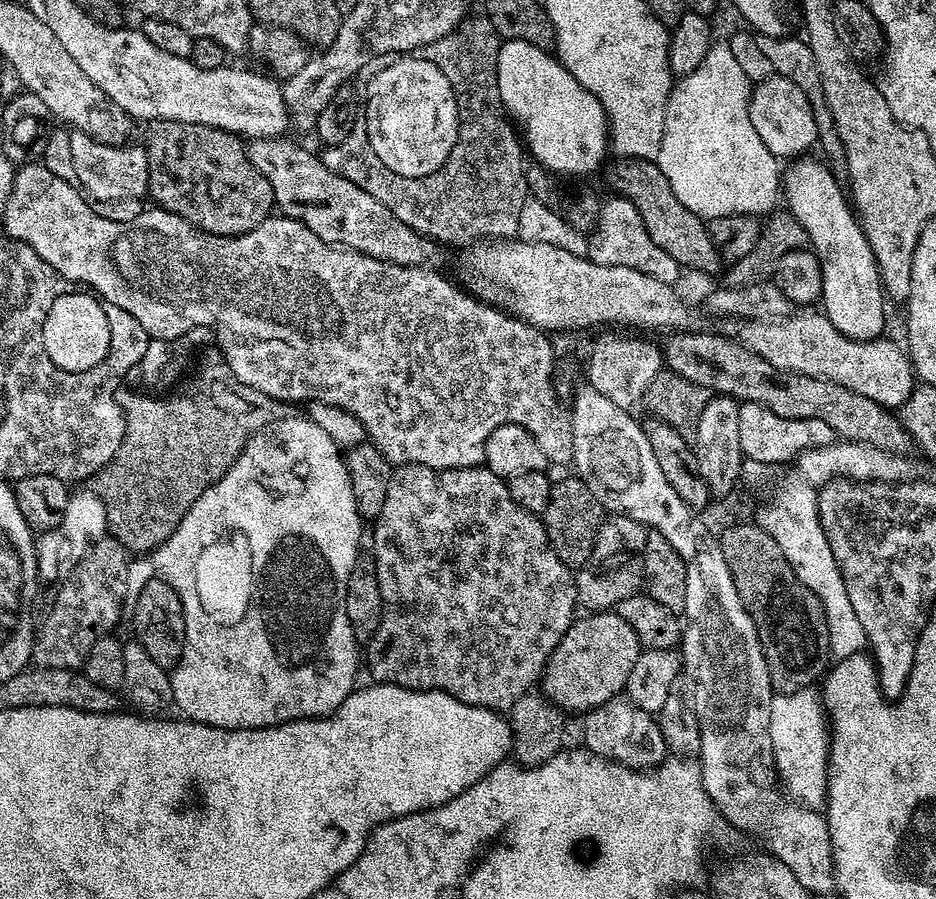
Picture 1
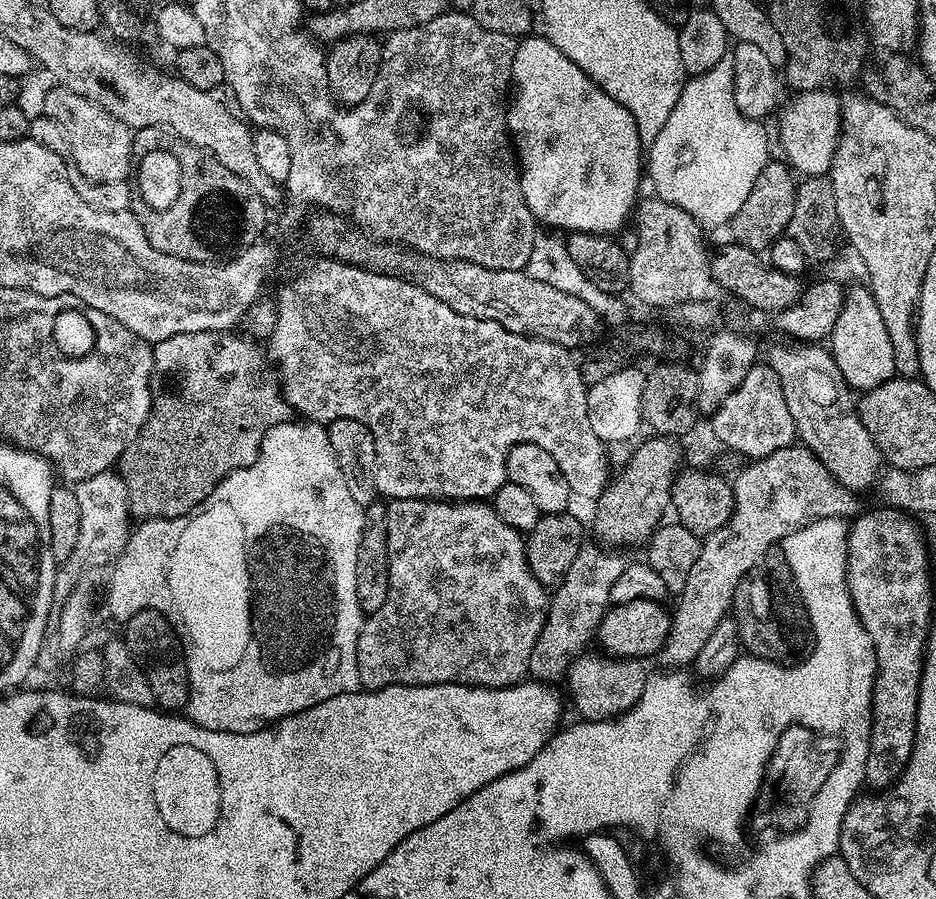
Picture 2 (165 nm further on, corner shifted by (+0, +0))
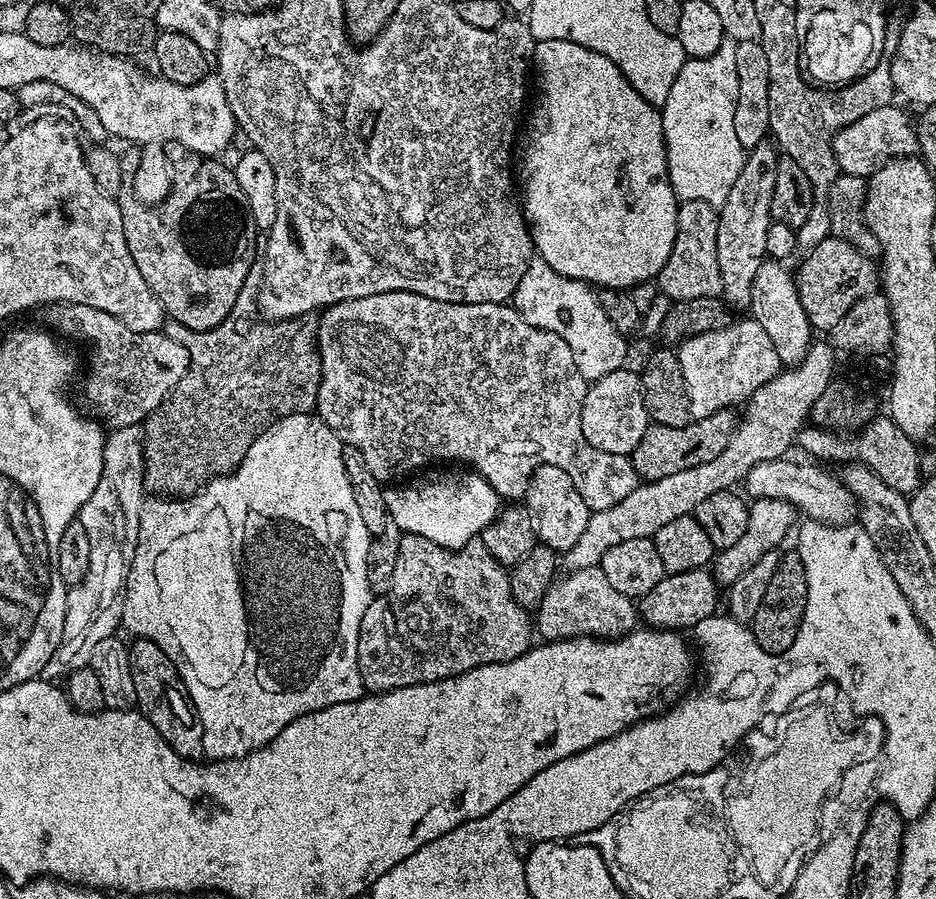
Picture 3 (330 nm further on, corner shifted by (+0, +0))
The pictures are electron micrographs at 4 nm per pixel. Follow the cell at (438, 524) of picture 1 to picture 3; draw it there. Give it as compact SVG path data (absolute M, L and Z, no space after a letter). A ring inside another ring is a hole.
M407 534L401 535L396 547L396 561L394 562L390 586L387 592L377 595L372 603L368 605L366 614L362 618L360 633L358 634L358 670L360 671L360 677L365 689L369 693L375 694L377 692L398 690L406 686L414 686L415 684L438 682L463 672L469 672L478 666L510 662L514 658L521 656L522 653L527 652L534 644L534 620L530 615L529 609L522 607L514 598L514 594L510 594L508 573L509 569L505 565L499 564L490 554L490 550L486 550L486 546L478 538L468 544L463 544L461 548L453 550L430 542L430 538L409 536Z

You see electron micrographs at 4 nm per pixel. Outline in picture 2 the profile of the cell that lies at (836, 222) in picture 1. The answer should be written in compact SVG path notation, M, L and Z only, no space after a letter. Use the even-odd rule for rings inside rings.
M867 287L847 289L838 322L834 322L830 351L838 370L842 370L842 378L857 393L871 393L896 375L894 346L890 346L890 334L886 334L882 314L878 314L878 306Z

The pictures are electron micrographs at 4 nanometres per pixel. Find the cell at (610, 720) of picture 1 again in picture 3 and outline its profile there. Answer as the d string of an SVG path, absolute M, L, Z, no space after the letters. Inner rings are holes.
M600 567L568 570L559 578L553 580L542 602L534 609L534 632L541 641L570 640L573 636L595 636L597 638L612 638L617 634L631 632L638 624L638 608L633 597L619 592L608 581Z

